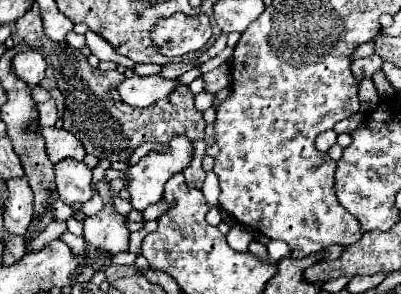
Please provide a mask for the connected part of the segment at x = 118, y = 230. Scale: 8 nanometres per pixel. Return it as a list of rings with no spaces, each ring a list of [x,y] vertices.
[[[108,178],[98,180],[96,190],[104,206],[98,214],[84,220],[84,240],[110,254],[126,252],[130,230],[126,228],[126,216],[118,214],[114,208],[112,194],[110,194],[110,180]]]

